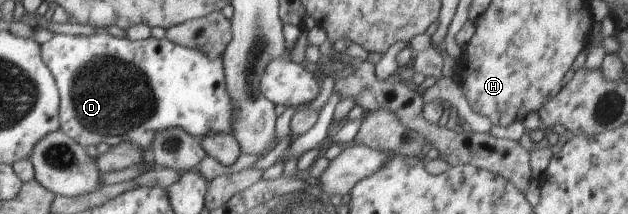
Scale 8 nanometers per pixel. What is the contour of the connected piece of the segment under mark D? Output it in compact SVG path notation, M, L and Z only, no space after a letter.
M97 29L92 35L70 35L56 33L50 40L41 45L41 56L46 58L46 62L50 62L50 70L54 70L54 74L58 74L58 86L62 86L62 122L60 129L68 138L72 138L74 142L88 148L88 146L96 146L102 142L108 146L115 147L122 142L130 142L148 153L154 142L154 136L160 130L170 130L170 128L182 128L184 132L188 132L190 136L200 139L208 134L232 134L234 132L234 120L238 114L238 108L234 106L232 98L229 95L228 79L225 75L225 65L223 56L216 60L208 58L200 49L190 48L187 45L179 45L168 40L167 37L156 39L154 37L144 38L144 40L130 39L127 33L116 32L115 30Z

